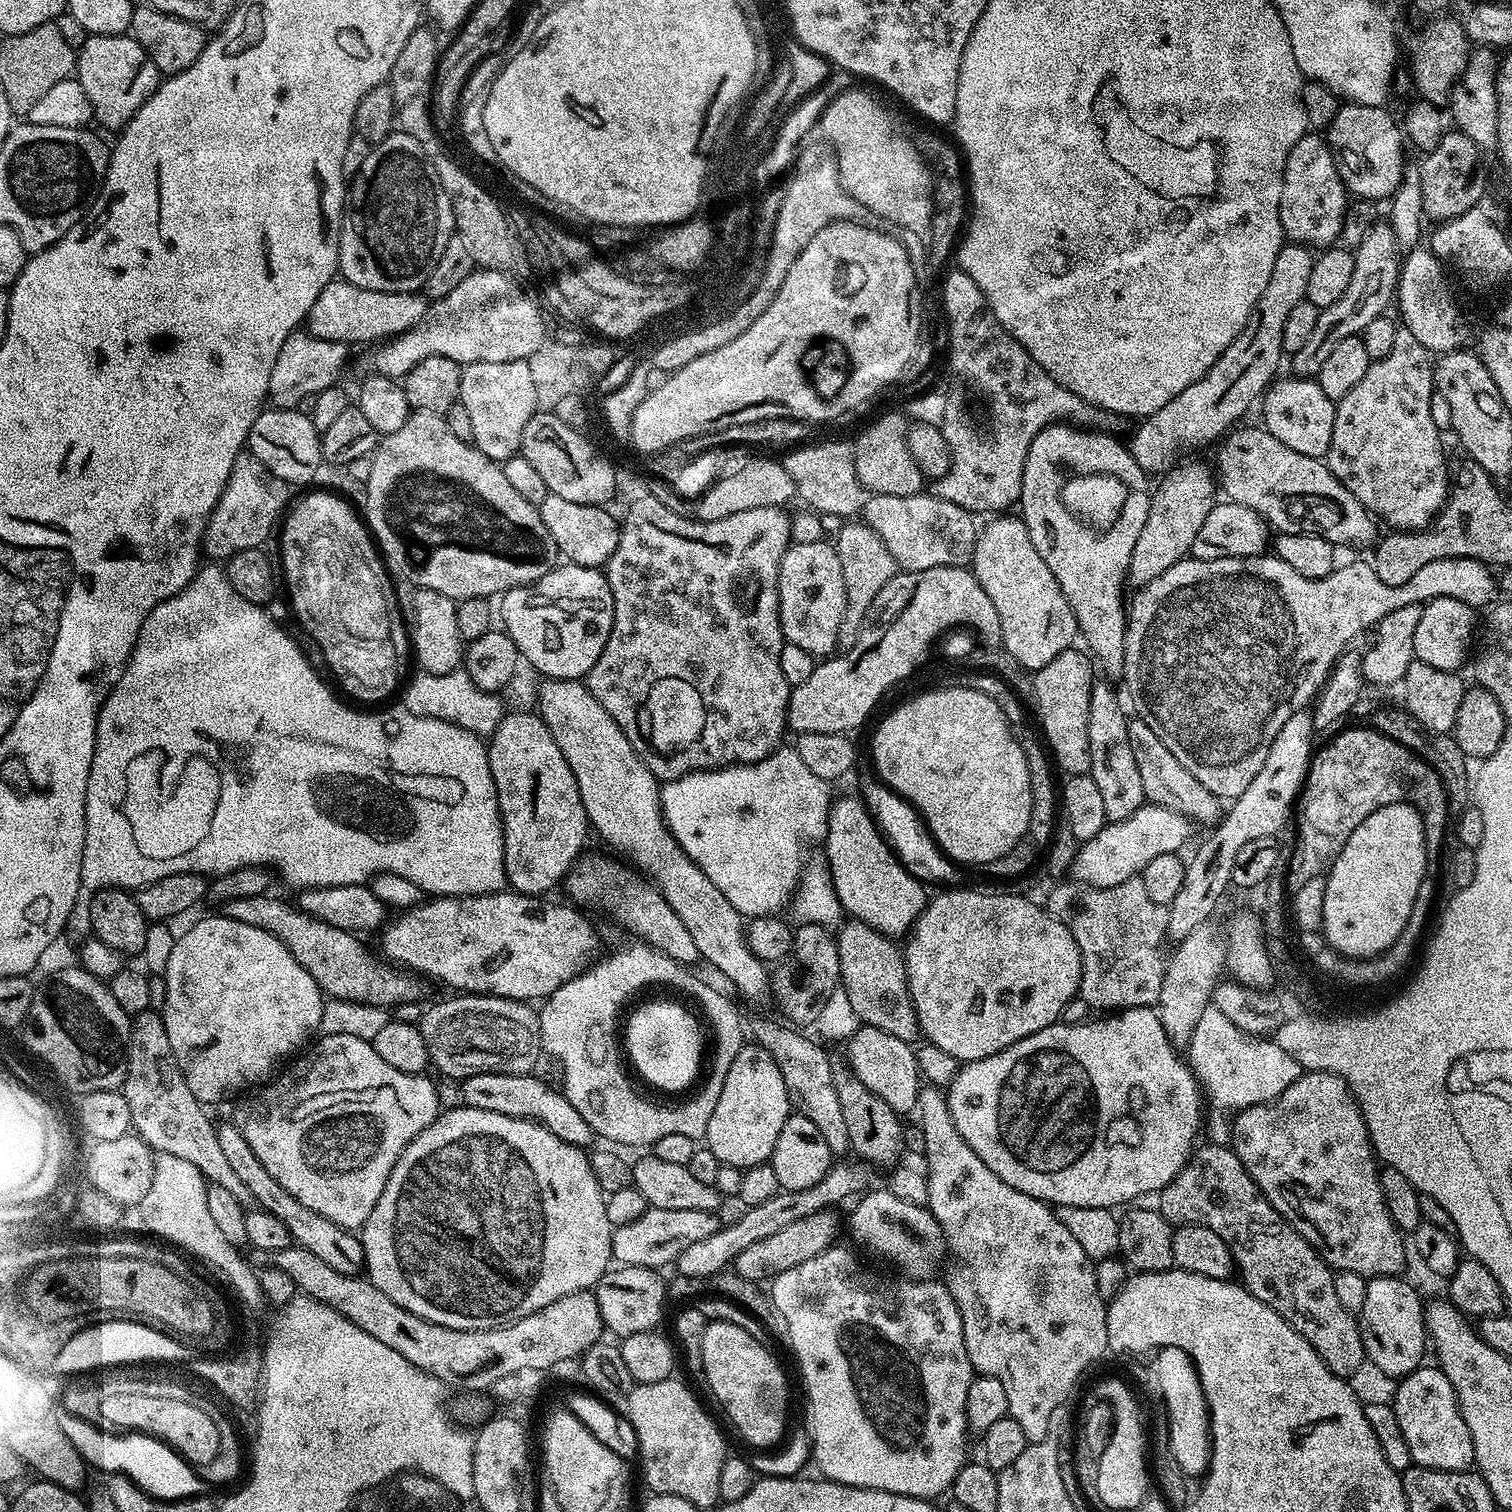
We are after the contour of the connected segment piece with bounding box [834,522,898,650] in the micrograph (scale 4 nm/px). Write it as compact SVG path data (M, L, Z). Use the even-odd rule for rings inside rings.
M844 522L839 532L835 533L834 543L838 554L838 566L842 566L842 586L846 590L846 606L842 626L838 630L837 649L847 650L854 646L860 627L868 618L868 611L878 598L878 594L890 582L898 571L894 554L886 550L886 542L878 538L878 534L869 524L863 522Z

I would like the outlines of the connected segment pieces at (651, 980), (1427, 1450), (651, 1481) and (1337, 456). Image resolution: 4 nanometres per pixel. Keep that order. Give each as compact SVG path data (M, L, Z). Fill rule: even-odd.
M632 942L629 948L618 949L605 960L597 959L583 974L554 990L554 994L543 1001L544 1009L539 1009L540 1042L543 1051L547 1055L549 1052L564 1071L562 1091L565 1098L578 1114L582 1114L582 1118L586 1118L593 1133L609 1145L625 1144L628 1148L640 1148L643 1144L651 1146L658 1142L658 1138L666 1138L666 1134L686 1134L686 1138L700 1142L708 1135L710 1114L714 1114L714 1106L718 1106L718 1094L722 1094L722 1082L726 1082L730 1062L738 1058L738 1050L746 1043L746 1024L740 1021L739 1010L718 989L711 988L706 981L688 972L691 971L687 967L666 958L666 954L657 948L643 942ZM647 984L665 984L693 996L704 1007L716 1031L716 1057L712 1060L712 1073L704 1089L697 1094L696 1100L688 1100L677 1108L663 1108L660 1104L643 1100L632 1089L620 1065L622 1048L618 1043L616 1015L620 1007Z
M1421 1366L1399 1381L1396 1397L1390 1400L1392 1409L1396 1411L1398 1426L1402 1426L1402 1434L1406 1437L1406 1446L1410 1446L1413 1465L1421 1468L1433 1468L1443 1472L1467 1472L1476 1463L1474 1458L1474 1442L1470 1438L1470 1430L1466 1430L1466 1422L1460 1413L1460 1407L1454 1394L1454 1386L1450 1386L1450 1378L1439 1366Z
M677 1378L636 1384L626 1397L631 1435L636 1439L638 1461L648 1483L648 1492L657 1496L686 1498L698 1510L715 1509L721 1503L718 1477L726 1455L724 1436L708 1417L700 1400Z
M1397 327L1394 334L1394 347L1390 350L1390 354L1381 360L1373 360L1372 365L1366 370L1366 375L1362 377L1362 382L1358 382L1358 386L1354 386L1354 390L1350 390L1350 394L1346 394L1346 398L1335 401L1334 434L1330 438L1326 457L1328 469L1334 474L1334 478L1338 478L1346 486L1346 490L1350 490L1350 494L1354 494L1354 498L1358 498L1358 502L1363 508L1368 509L1373 517L1379 518L1381 521L1384 519L1389 524L1387 527L1397 532L1418 532L1421 528L1428 527L1433 523L1436 513L1443 508L1444 501L1450 495L1450 467L1448 468L1447 462L1444 461L1444 444L1440 441L1443 440L1442 434L1430 418L1430 398L1434 391L1433 367L1434 360L1428 348L1422 346L1422 342L1418 342L1418 338L1414 338L1414 334L1410 334L1408 327Z

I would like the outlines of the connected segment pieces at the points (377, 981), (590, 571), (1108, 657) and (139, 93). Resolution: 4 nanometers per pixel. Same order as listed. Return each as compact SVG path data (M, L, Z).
M272 895L234 898L234 902L223 905L223 915L230 917L231 920L246 922L246 926L258 926L258 930L266 930L277 936L292 951L294 958L298 958L298 962L308 971L310 978L314 978L314 982L320 987L325 997L377 1004L387 1010L394 1009L395 1004L412 1004L415 1000L423 998L425 981L417 973L407 971L399 966L393 966L387 959L381 958L379 955L376 957L360 941L363 939L357 933L338 930L338 926L330 926L326 922L300 911L299 907L292 905L291 908L286 901L279 900L278 897Z
M561 563L551 568L533 584L511 588L498 600L498 620L503 631L514 642L521 657L532 668L549 680L580 680L587 677L589 670L598 662L614 622L614 598L608 585L608 577L600 568L587 568L577 564Z
M1063 422L1044 428L1030 442L1018 501L1018 512L1030 530L1034 550L1042 554L1042 562L1050 566L1050 574L1054 574L1066 602L1070 602L1076 627L1082 640L1088 643L1087 651L1091 659L1112 682L1124 679L1128 633L1124 588L1130 554L1134 554L1134 542L1138 542L1138 534L1142 534L1142 526L1146 526L1146 514L1152 501L1150 484L1148 488L1149 473L1134 462L1127 443L1119 444L1116 440L1119 439L1115 435L1085 430Z
M132 35L89 36L76 53L75 79L80 81L90 106L95 123L104 128L119 130L131 116L147 102L162 76L154 62L148 59L146 50Z

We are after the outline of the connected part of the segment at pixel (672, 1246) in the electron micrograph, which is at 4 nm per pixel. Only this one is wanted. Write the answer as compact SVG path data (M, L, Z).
M649 1208L642 1218L626 1222L626 1226L616 1228L612 1234L612 1258L617 1265L632 1265L663 1269L663 1264L671 1265L693 1242L698 1242L722 1227L721 1221L711 1212L702 1210L658 1210Z

